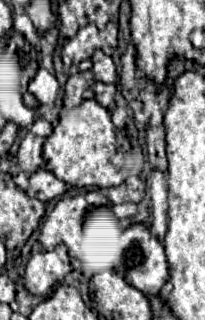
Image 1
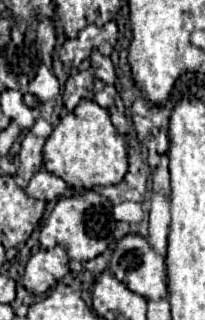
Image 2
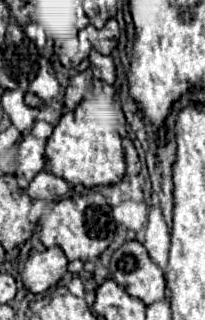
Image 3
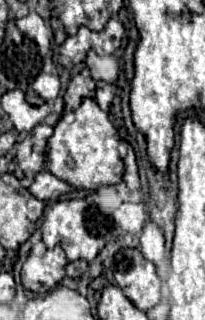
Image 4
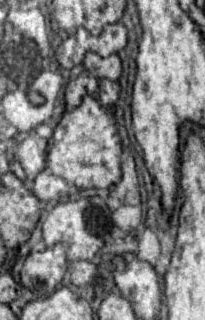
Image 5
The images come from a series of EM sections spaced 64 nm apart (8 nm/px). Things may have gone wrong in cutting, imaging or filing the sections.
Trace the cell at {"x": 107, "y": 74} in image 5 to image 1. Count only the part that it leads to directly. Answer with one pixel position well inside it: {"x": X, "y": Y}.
{"x": 104, "y": 67}

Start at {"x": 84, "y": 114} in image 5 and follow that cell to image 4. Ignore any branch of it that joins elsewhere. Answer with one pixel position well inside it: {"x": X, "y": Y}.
{"x": 84, "y": 152}

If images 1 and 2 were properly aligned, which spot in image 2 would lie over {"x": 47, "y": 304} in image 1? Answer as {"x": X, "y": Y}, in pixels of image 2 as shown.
{"x": 47, "y": 304}

